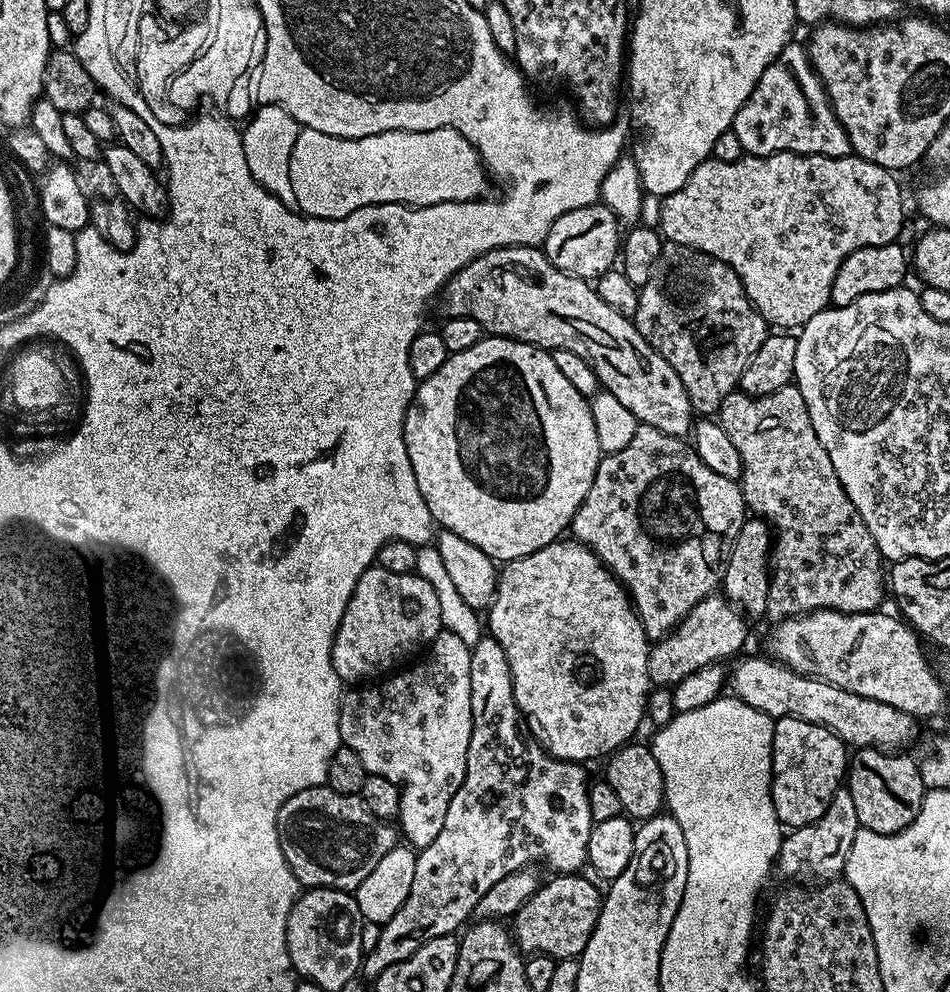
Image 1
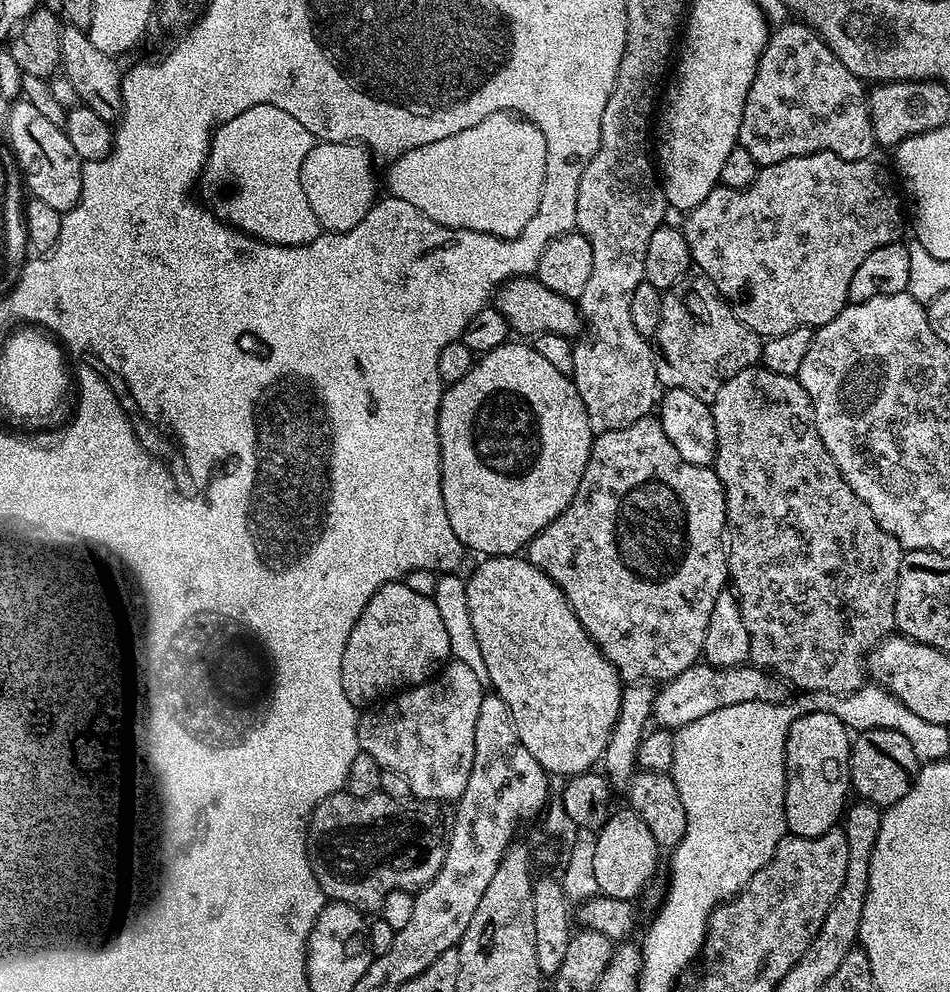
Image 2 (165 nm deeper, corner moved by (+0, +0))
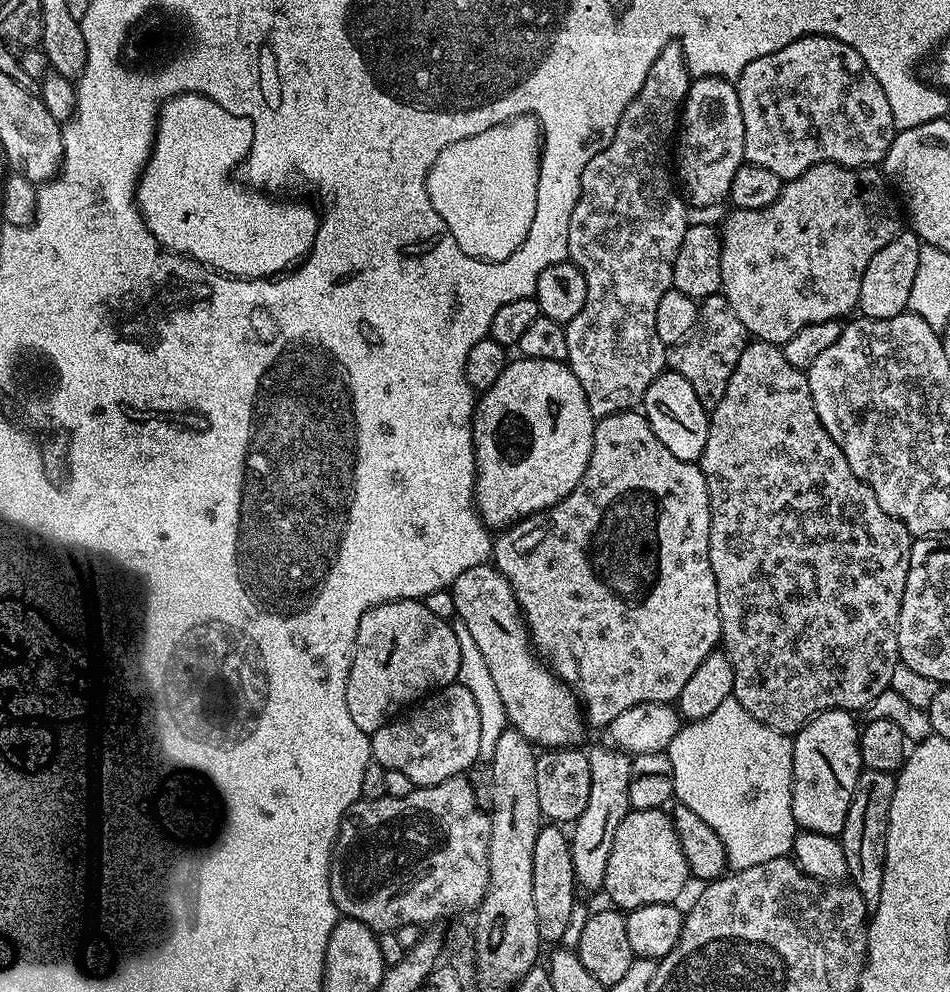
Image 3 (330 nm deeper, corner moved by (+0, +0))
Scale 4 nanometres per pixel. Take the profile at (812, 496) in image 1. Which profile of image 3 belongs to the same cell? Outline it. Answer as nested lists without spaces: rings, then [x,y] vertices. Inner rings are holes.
[[[753,339],[742,350],[742,358],[738,358],[738,366],[734,366],[730,382],[726,382],[722,402],[711,409],[706,446],[698,463],[706,478],[710,498],[710,570],[714,570],[714,582],[718,586],[722,650],[734,666],[732,699],[742,702],[742,707],[758,718],[758,722],[784,736],[802,731],[815,716],[835,708],[850,713],[855,713],[856,708],[867,709],[880,694],[891,689],[894,666],[900,662],[898,618],[902,610],[902,590],[906,590],[906,574],[910,570],[910,550],[914,537],[901,520],[886,514],[886,510],[878,506],[874,490],[870,490],[868,483],[850,470],[846,454],[842,454],[838,442],[830,438],[814,410],[807,371],[790,366],[781,345]]]

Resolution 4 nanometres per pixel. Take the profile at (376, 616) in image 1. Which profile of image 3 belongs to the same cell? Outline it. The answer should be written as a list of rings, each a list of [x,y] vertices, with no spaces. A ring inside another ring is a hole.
[[[391,600],[374,606],[362,614],[362,622],[358,622],[356,651],[346,686],[346,710],[350,710],[350,718],[354,718],[358,730],[374,733],[425,696],[445,688],[447,684],[457,683],[459,660],[458,638],[451,623],[436,617],[420,600]]]

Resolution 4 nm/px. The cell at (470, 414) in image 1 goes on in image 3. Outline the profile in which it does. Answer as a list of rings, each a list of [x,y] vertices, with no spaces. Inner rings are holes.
[[[542,358],[509,359],[506,370],[502,370],[502,375],[494,382],[494,386],[487,388],[477,399],[476,411],[472,414],[472,441],[474,442],[474,454],[476,455],[476,509],[480,512],[480,519],[492,530],[503,530],[509,528],[511,524],[517,524],[519,520],[525,520],[528,516],[534,516],[538,512],[547,512],[553,508],[574,486],[578,486],[578,478],[586,470],[586,462],[590,462],[592,453],[592,439],[596,429],[597,417],[592,415],[590,402],[586,402],[586,390],[582,390],[582,382],[574,378],[571,368],[565,361],[546,362]]]

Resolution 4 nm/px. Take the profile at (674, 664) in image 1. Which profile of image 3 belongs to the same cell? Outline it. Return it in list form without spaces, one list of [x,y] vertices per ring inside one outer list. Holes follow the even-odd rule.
[[[611,746],[591,749],[588,752],[590,762],[590,799],[586,802],[586,810],[578,817],[570,828],[572,841],[572,857],[574,858],[574,874],[576,887],[588,892],[599,893],[604,887],[606,878],[606,862],[610,862],[610,846],[614,846],[614,834],[618,830],[618,822],[626,818],[629,812],[630,798],[630,766],[632,757]]]

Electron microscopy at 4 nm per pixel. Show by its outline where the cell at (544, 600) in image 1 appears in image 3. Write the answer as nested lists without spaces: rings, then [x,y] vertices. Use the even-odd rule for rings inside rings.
[[[491,563],[479,564],[458,574],[450,591],[456,616],[466,622],[466,630],[470,630],[478,650],[486,658],[495,689],[505,707],[507,723],[544,750],[579,745],[586,729],[582,705],[576,693],[559,680],[534,651],[528,623],[520,613],[510,582],[506,582],[504,575]]]

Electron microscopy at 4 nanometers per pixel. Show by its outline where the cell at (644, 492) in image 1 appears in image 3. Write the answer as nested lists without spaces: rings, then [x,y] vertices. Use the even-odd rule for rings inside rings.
[[[629,410],[599,417],[592,439],[590,462],[586,462],[586,470],[582,478],[578,478],[578,486],[574,486],[566,498],[559,500],[547,512],[538,512],[503,529],[495,537],[490,560],[514,590],[520,613],[528,623],[535,651],[552,673],[576,693],[591,727],[593,724],[600,730],[607,729],[608,724],[614,722],[622,710],[630,710],[630,706],[646,702],[672,704],[679,701],[682,686],[690,682],[694,670],[698,670],[698,666],[702,666],[704,659],[717,651],[721,643],[718,586],[714,582],[714,570],[710,570],[710,498],[706,490],[706,478],[699,463],[670,454],[670,450],[658,442],[658,434],[654,434],[643,411]]]

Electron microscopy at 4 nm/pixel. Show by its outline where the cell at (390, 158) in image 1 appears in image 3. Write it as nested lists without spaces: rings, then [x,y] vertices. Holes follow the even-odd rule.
[[[520,114],[483,130],[475,130],[469,135],[454,136],[436,151],[436,156],[432,156],[427,171],[426,205],[438,212],[441,223],[445,223],[453,238],[454,246],[458,246],[467,260],[498,266],[507,263],[517,250],[524,247],[532,233],[536,212],[539,212],[546,155],[544,132],[538,114]]]

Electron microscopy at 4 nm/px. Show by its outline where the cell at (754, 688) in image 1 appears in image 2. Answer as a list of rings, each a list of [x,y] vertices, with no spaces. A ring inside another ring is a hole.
[[[697,662],[682,670],[682,674],[667,681],[657,691],[652,720],[659,727],[679,730],[690,726],[690,722],[698,722],[698,718],[703,718],[706,714],[714,714],[714,710],[722,706],[738,706],[738,702],[755,700],[779,704],[785,699],[784,691],[785,685],[771,672],[764,672],[755,666],[739,664],[736,668],[715,668],[712,664]]]

